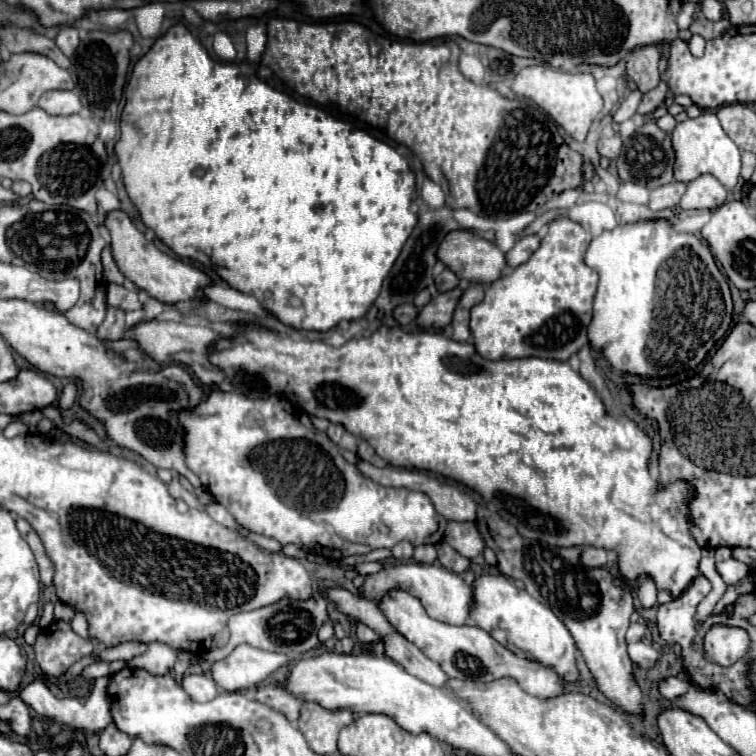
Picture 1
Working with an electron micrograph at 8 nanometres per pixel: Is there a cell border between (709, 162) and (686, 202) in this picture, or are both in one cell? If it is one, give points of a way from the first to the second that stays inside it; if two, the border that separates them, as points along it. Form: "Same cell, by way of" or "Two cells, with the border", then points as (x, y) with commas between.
Two cells, with the border (686, 185), (703, 174), (710, 174), (717, 178), (730, 193)

